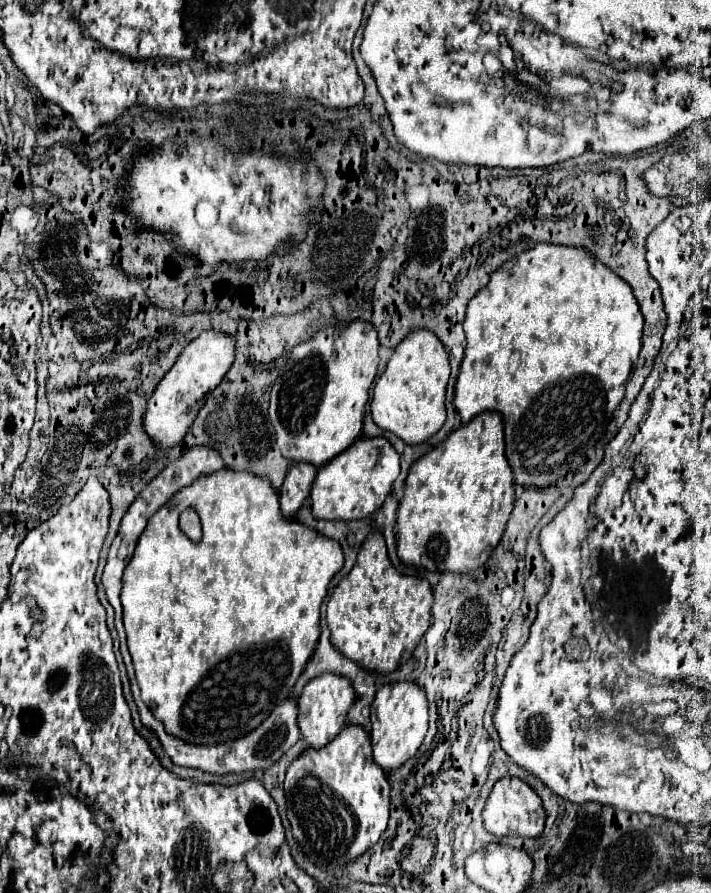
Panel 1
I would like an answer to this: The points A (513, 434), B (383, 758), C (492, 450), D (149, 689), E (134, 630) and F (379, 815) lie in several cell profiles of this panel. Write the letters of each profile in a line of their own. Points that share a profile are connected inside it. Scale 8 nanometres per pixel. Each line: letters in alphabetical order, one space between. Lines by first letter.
A
B
C
D E
F

